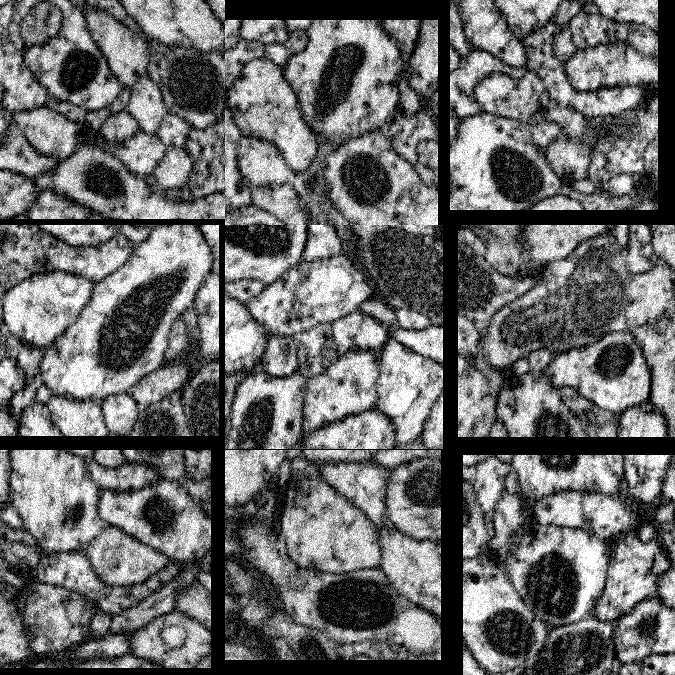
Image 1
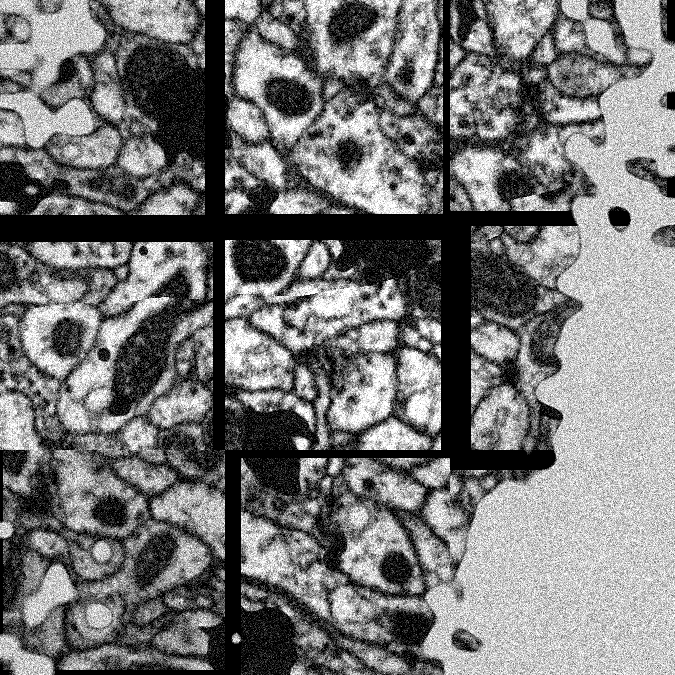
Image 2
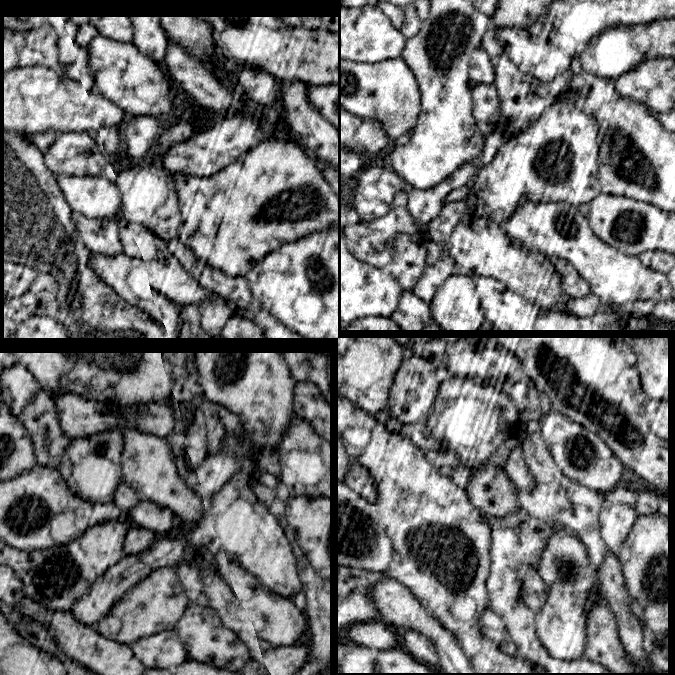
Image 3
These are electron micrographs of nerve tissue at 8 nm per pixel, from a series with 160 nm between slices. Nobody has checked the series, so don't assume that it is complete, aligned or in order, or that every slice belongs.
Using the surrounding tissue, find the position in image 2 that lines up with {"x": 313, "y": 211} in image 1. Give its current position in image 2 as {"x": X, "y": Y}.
{"x": 300, "y": 184}

